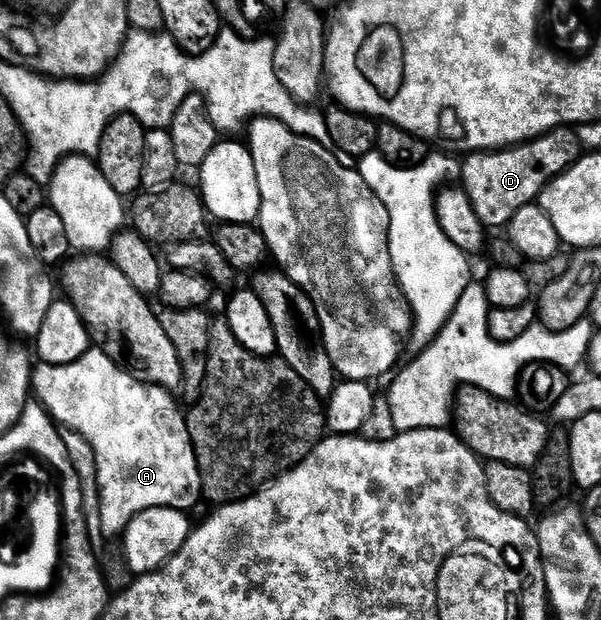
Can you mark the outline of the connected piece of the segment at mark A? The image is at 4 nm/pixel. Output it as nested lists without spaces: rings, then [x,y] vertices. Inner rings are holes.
[[[91,348],[74,363],[69,363],[66,366],[35,365],[32,370],[32,394],[55,423],[61,424],[65,429],[75,430],[91,445],[91,450],[96,458],[96,468],[98,469],[97,525],[102,526],[104,533],[121,535],[127,524],[138,513],[144,512],[146,509],[176,509],[190,512],[193,506],[200,502],[202,498],[202,477],[198,471],[198,461],[194,456],[194,445],[190,443],[190,433],[186,427],[186,414],[183,411],[178,411],[178,406],[174,403],[173,396],[170,395],[173,393],[169,389],[152,386],[148,382],[143,382],[141,378],[135,378],[129,369],[123,368],[119,363],[112,361],[103,350]]]

